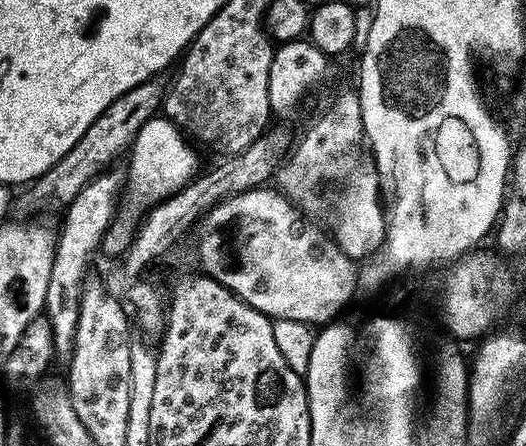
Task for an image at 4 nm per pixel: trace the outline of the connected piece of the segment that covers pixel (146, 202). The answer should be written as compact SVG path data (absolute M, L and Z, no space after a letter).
M165 117L152 118L138 130L138 140L134 142L129 156L130 179L128 175L128 186L124 191L125 198L130 198L130 207L138 217L145 216L159 203L166 202L171 195L190 186L199 170L193 149L187 136Z

